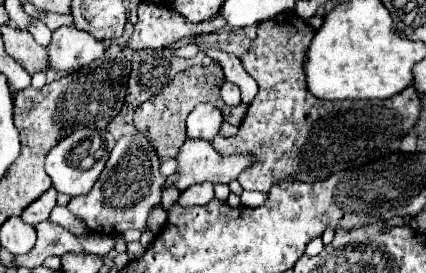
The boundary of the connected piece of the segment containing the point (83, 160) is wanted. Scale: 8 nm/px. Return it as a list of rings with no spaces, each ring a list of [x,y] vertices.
[[[81,128],[81,130],[73,132],[71,136],[63,138],[57,146],[51,148],[51,152],[47,154],[47,160],[45,160],[47,174],[53,180],[53,188],[57,192],[63,192],[69,196],[81,196],[81,194],[89,192],[89,188],[93,188],[101,170],[105,168],[105,162],[109,158],[109,152],[113,150],[113,146],[115,146],[115,140],[107,130]]]

